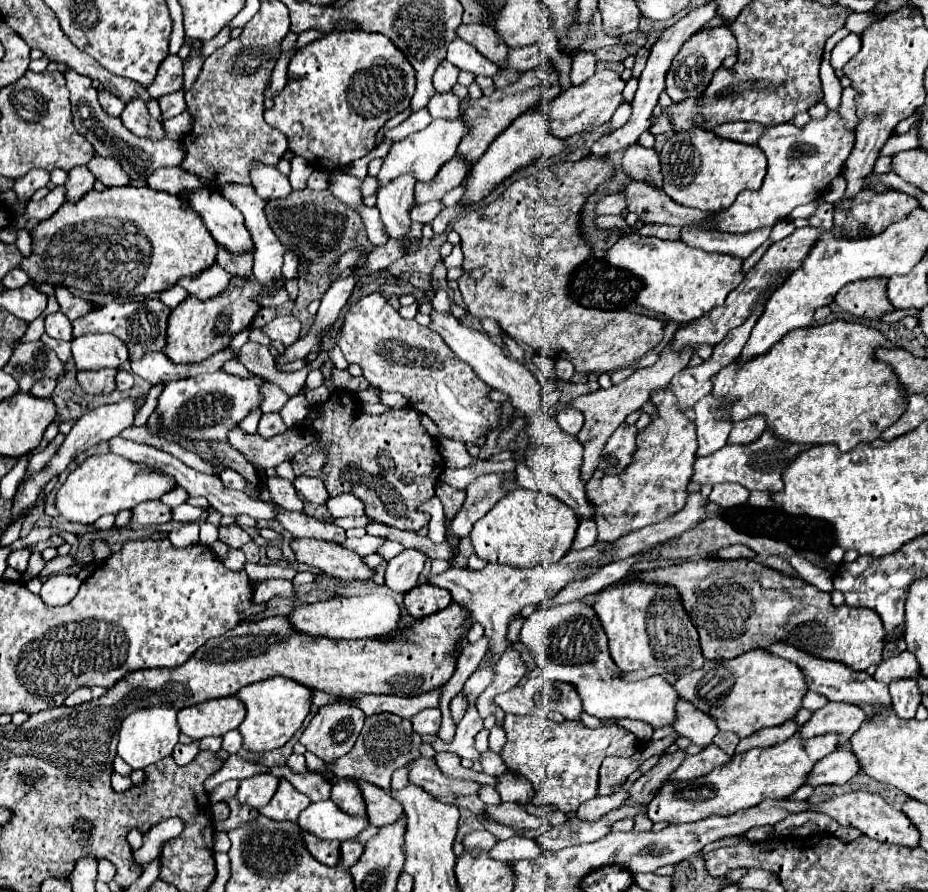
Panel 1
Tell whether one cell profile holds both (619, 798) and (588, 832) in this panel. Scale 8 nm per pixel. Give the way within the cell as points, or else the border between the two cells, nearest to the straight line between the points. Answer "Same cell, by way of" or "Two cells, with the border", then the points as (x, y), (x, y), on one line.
Two cells, with the border (577, 816), (584, 821), (598, 821), (598, 819), (604, 817), (612, 809), (617, 809), (625, 804)

